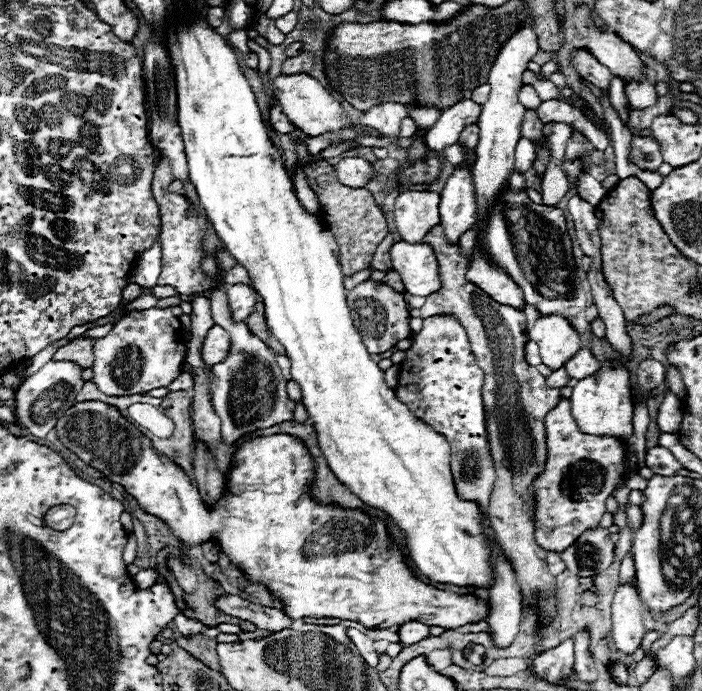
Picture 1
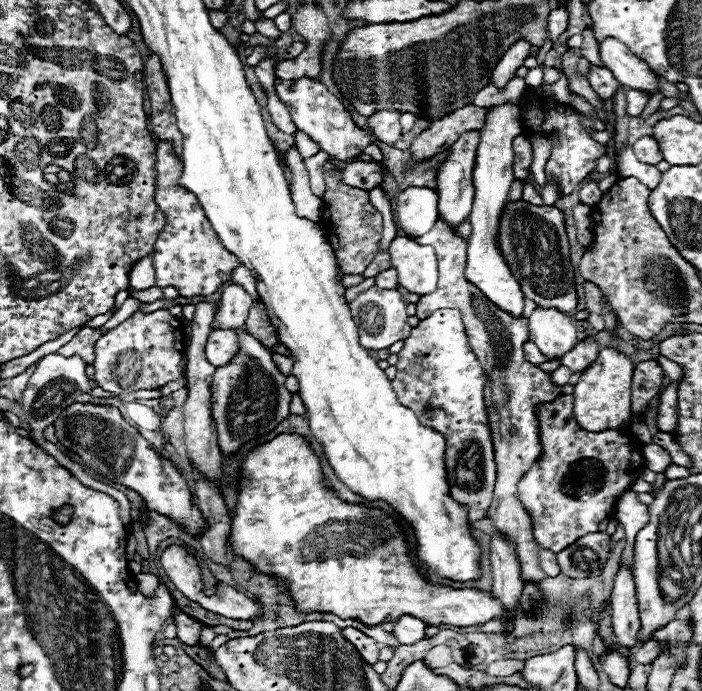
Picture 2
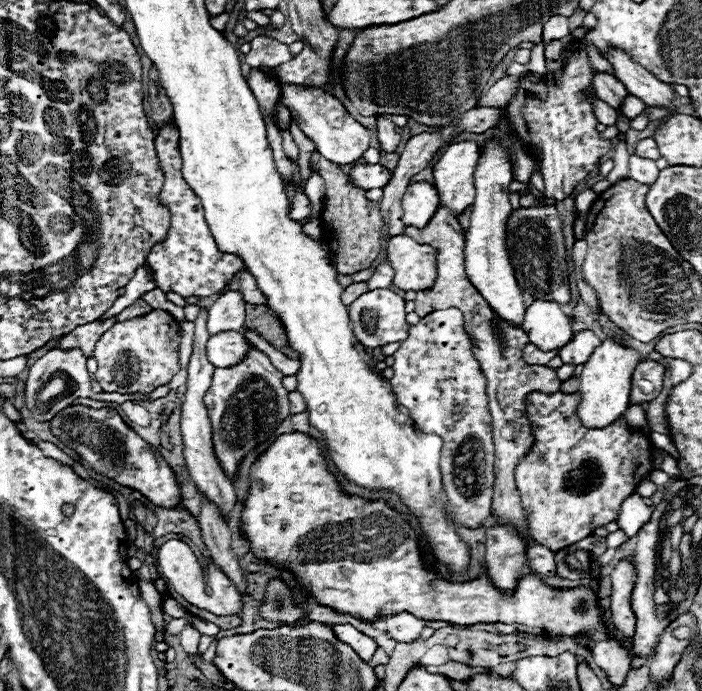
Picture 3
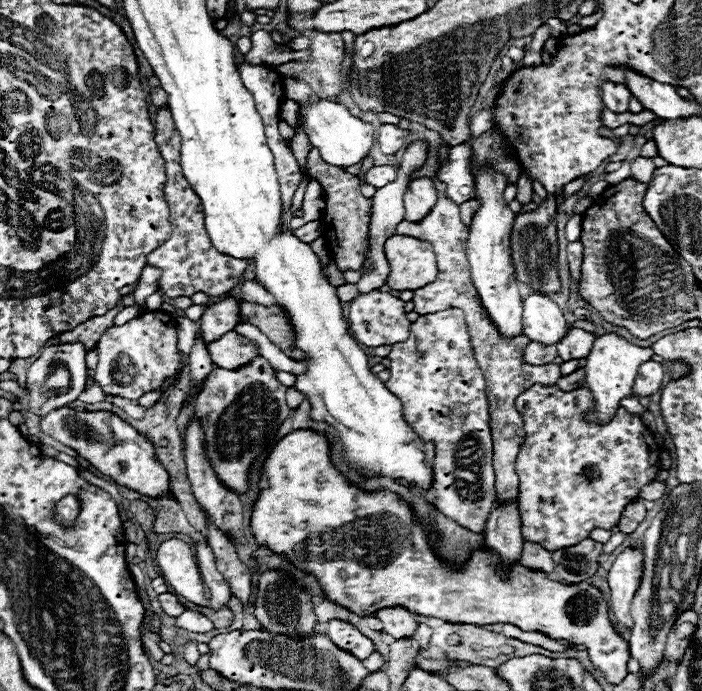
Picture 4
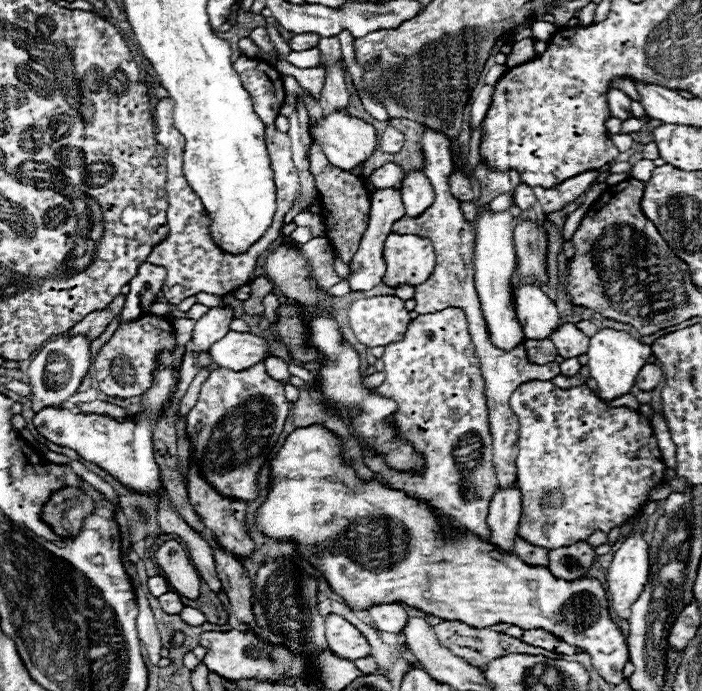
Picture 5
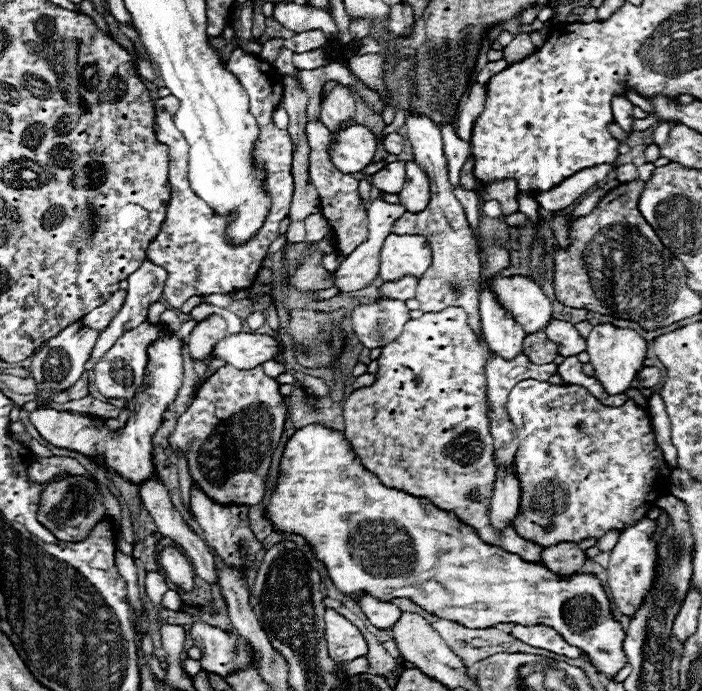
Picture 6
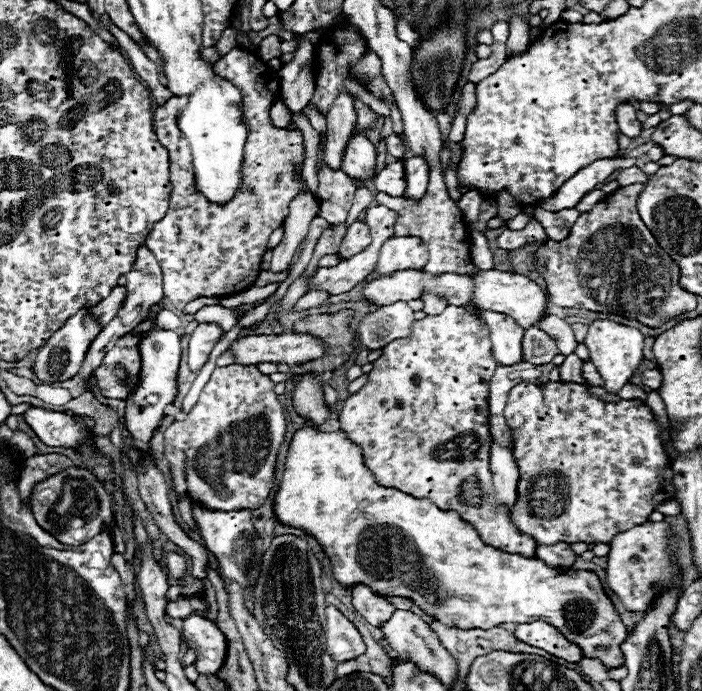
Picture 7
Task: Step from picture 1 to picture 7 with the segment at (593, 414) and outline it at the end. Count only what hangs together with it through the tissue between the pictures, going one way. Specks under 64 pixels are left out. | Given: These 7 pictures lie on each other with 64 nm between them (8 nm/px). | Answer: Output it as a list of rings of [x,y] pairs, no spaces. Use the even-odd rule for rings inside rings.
[[[594,320],[588,324],[588,334],[584,338],[584,344],[590,350],[590,362],[596,366],[598,374],[606,382],[606,390],[616,394],[634,374],[634,370],[642,362],[642,348],[644,348],[644,334],[632,326],[616,324],[612,320]]]

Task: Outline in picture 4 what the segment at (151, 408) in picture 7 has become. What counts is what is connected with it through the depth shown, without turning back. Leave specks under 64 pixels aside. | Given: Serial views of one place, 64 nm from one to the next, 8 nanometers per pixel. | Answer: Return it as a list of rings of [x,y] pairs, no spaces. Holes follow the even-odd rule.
[[[58,408],[40,418],[40,430],[64,446],[76,450],[116,484],[122,484],[146,496],[170,496],[168,474],[156,460],[152,442],[112,412],[76,412],[72,408]]]

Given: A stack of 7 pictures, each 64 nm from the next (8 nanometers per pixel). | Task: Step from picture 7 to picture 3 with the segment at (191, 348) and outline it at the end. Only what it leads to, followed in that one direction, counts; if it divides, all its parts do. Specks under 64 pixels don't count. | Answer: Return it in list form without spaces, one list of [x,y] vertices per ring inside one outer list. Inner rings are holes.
[[[228,290],[208,308],[206,330],[210,336],[216,336],[228,330],[240,330],[244,326],[244,318],[246,318],[246,312],[244,312],[242,294],[236,290]]]

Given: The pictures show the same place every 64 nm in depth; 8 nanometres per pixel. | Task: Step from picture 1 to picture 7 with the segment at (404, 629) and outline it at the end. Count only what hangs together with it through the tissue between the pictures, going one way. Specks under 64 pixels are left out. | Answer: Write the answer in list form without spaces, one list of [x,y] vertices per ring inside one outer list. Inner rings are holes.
[[[356,584],[350,592],[352,592],[352,606],[372,626],[380,626],[396,610],[384,596],[372,592],[366,584]]]

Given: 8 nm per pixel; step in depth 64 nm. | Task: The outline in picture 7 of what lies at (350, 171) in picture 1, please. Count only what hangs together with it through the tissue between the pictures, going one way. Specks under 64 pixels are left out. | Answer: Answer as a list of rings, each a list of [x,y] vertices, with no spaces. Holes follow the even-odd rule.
[[[398,160],[394,164],[388,164],[380,174],[374,178],[374,190],[386,192],[390,196],[404,196],[406,192],[406,174],[404,174],[404,162]]]

